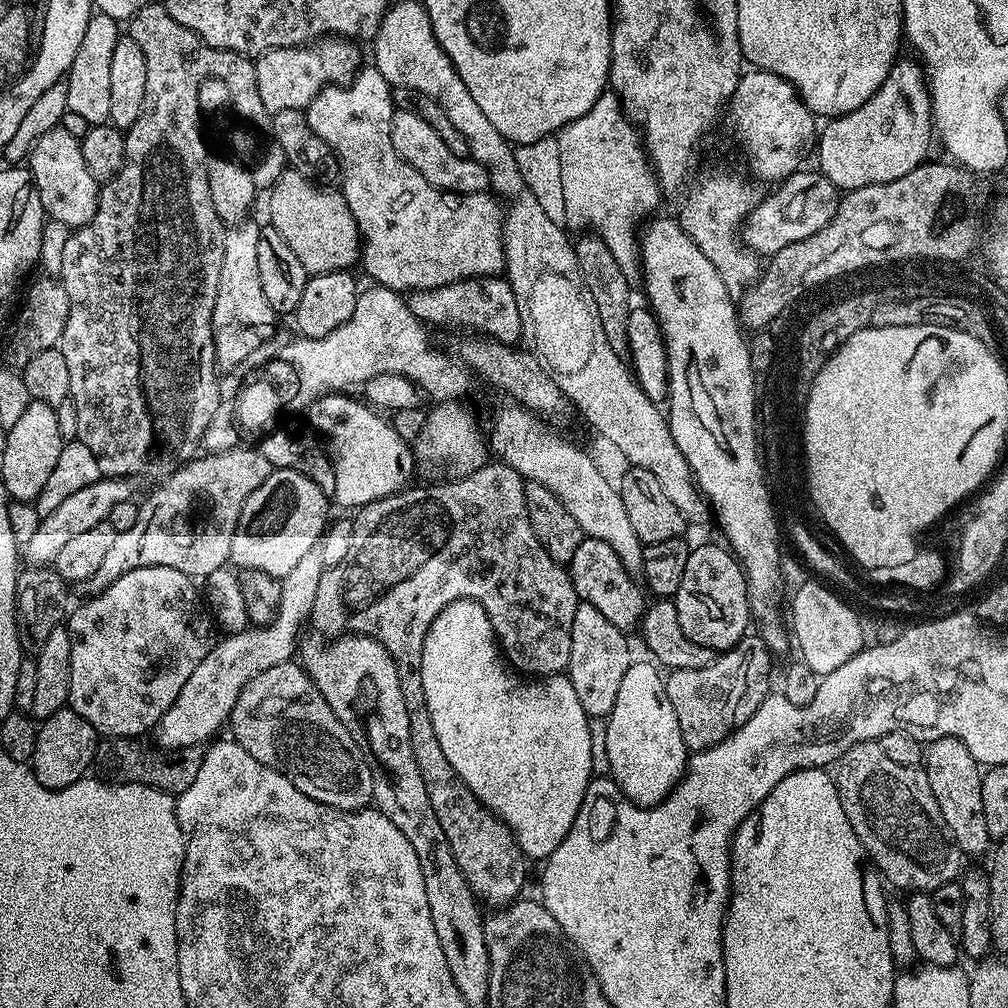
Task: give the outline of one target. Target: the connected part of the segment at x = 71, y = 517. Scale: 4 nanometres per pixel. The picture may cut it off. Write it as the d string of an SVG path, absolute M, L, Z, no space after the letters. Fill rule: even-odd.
M101 478L98 482L90 482L90 486L76 491L71 498L66 498L54 514L43 517L39 521L36 532L28 536L28 541L23 541L22 556L29 565L32 566L52 566L55 565L58 554L74 538L74 534L82 534L85 530L90 530L93 526L105 523L110 510L118 506L118 502L132 500L133 481L128 478Z

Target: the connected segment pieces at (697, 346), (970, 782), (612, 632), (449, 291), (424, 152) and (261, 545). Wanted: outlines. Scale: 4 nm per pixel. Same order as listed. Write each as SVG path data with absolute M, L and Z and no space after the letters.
M653 219L647 225L646 231L643 233L640 242L640 263L642 265L642 288L648 291L647 303L653 312L656 313L657 320L660 321L660 330L664 334L664 345L668 348L668 398L666 401L666 415L670 432L674 434L674 442L678 442L678 450L682 450L682 454L686 458L689 468L692 470L692 479L696 481L697 488L706 497L711 511L714 513L714 520L720 523L720 528L724 531L727 547L733 556L744 565L744 577L748 583L748 601L752 607L753 617L759 618L764 616L764 620L768 625L762 631L762 638L766 642L768 651L773 654L779 654L790 648L790 632L787 627L784 628L780 624L772 624L776 620L776 607L780 604L780 591L784 588L784 572L780 569L780 534L782 535L781 525L778 523L778 512L774 507L773 494L770 491L769 481L766 479L765 465L762 463L762 448L758 443L758 407L753 397L756 390L755 374L752 372L752 358L749 341L744 340L745 333L742 331L742 325L738 319L738 308L734 303L734 297L728 293L726 282L722 282L722 278L718 274L718 270L714 270L714 266L710 262L710 258L706 258L706 254L702 254L702 250L698 250L698 246L694 241L683 232L679 223L675 219L672 220L656 220Z
M947 736L927 745L922 767L928 775L930 790L934 790L938 810L942 810L942 818L946 818L946 826L950 826L950 834L961 853L968 857L980 856L985 851L985 855L990 848L990 837L986 830L986 814L982 814L982 765L962 741Z
M577 603L566 675L588 717L606 718L614 710L614 702L618 702L618 689L622 686L622 678L630 663L628 639L625 633L606 622L606 614L594 610L594 606L589 604Z
M503 275L472 276L437 288L421 288L407 293L410 310L427 325L453 324L476 334L487 334L502 344L515 345L521 339L520 315L514 290Z
M393 111L392 114L392 141L394 150L407 164L414 166L426 182L430 182L435 188L440 188L443 192L459 192L460 195L474 194L475 192L488 192L490 185L488 183L488 167L485 164L479 164L471 156L459 156L438 138L438 130L430 126L418 114L413 112Z
M277 468L246 498L238 526L234 530L234 542L230 546L231 563L237 569L262 570L262 574L281 578L290 573L306 554L310 554L321 542L328 516L329 497L308 476L294 470Z

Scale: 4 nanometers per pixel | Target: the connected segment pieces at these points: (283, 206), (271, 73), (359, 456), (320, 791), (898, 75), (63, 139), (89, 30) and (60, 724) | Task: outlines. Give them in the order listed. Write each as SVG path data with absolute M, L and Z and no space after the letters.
M286 170L267 193L270 226L282 234L286 246L294 250L298 262L309 274L347 272L362 260L362 241L358 222L350 214L343 191L321 186L295 170Z
M326 36L299 48L272 48L255 57L258 95L271 114L282 110L307 109L312 99L326 87L348 84L359 72L363 61L361 48L347 37Z
M325 394L313 400L306 408L309 420L307 423L323 437L330 449L336 479L331 495L342 507L352 508L351 510L362 509L370 502L404 491L409 487L411 480L408 479L412 476L412 460L414 461L414 452L409 441L401 438L379 411L373 410L367 403L357 400L351 400L348 394Z
M287 662L271 666L265 672L257 674L241 693L238 694L230 717L231 739L250 754L250 758L258 758L267 768L278 770L302 794L322 802L326 806L340 808L343 812L358 812L369 807L372 798L372 771L363 750L350 738L346 726L338 722L334 710L322 698L318 686L306 674L299 663Z
M901 59L894 65L886 82L858 110L829 119L825 128L823 125L818 136L818 168L836 188L851 190L894 182L929 159L932 136L934 140L933 99L925 69L913 60Z
M62 127L50 130L50 134L42 134L26 164L36 182L38 198L51 219L62 222L69 230L75 230L83 228L90 218L94 218L101 185L94 174L90 174L86 158L82 158L80 141L74 138L74 134L66 134Z
M96 12L86 22L86 34L82 34L82 46L74 54L74 62L66 77L66 102L68 110L86 118L89 126L110 121L110 65L114 58L114 46L122 35L121 25L106 14Z
M69 707L58 710L50 714L50 718L39 721L34 754L30 761L31 770L42 786L53 790L70 786L89 775L88 767L93 767L97 743L98 733L94 726L90 726L90 722L86 722L86 718L82 718L82 714Z

